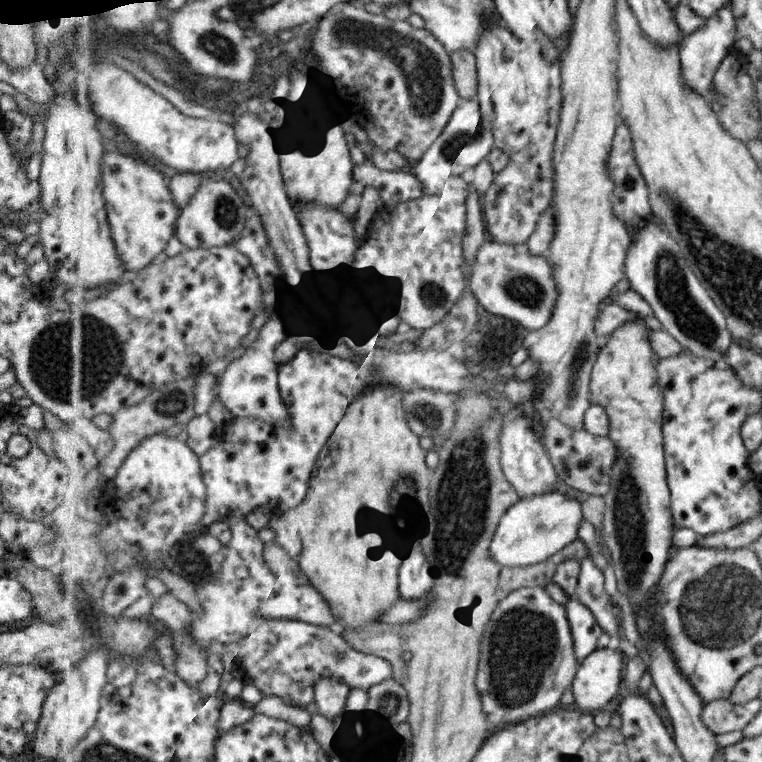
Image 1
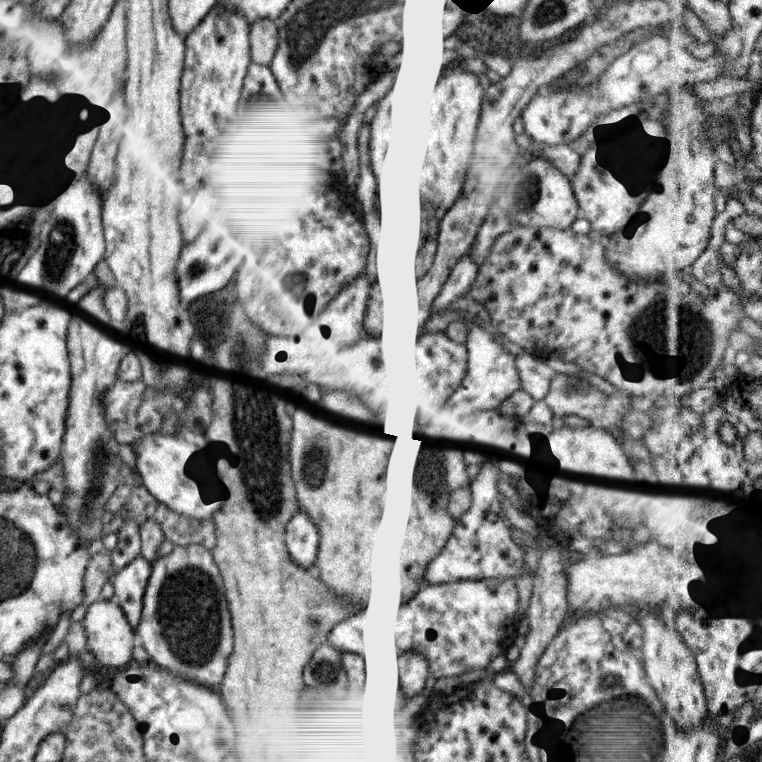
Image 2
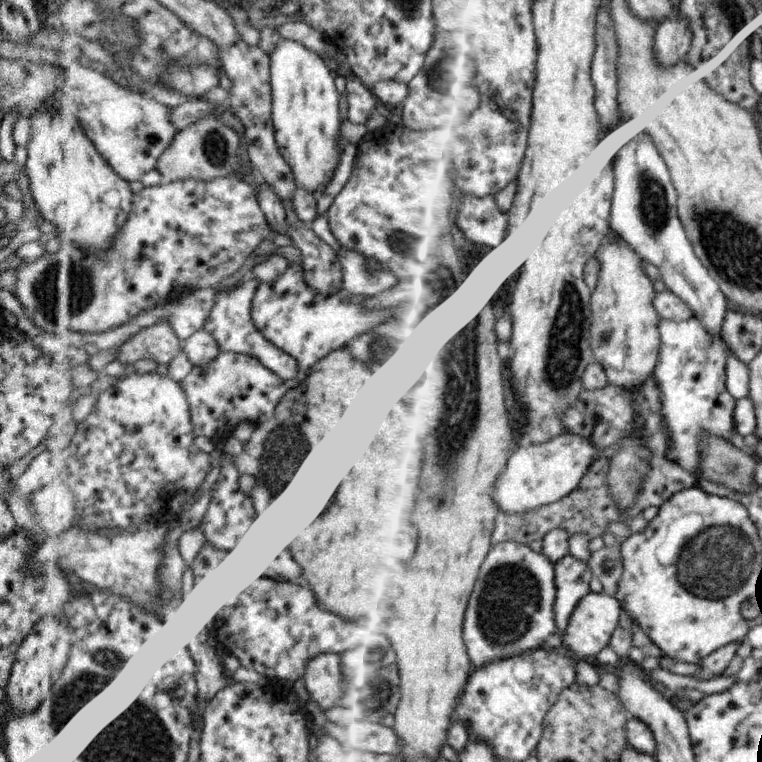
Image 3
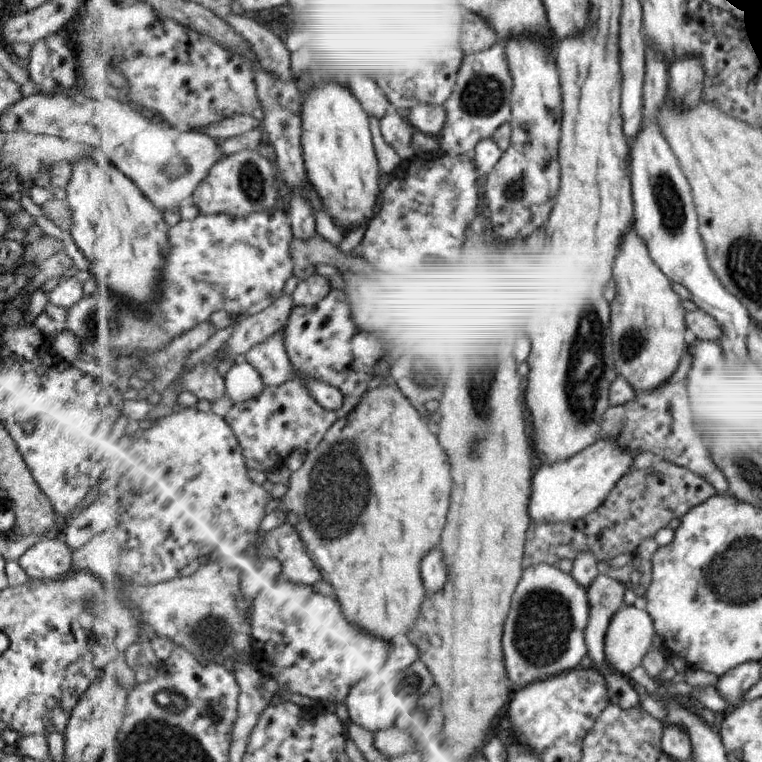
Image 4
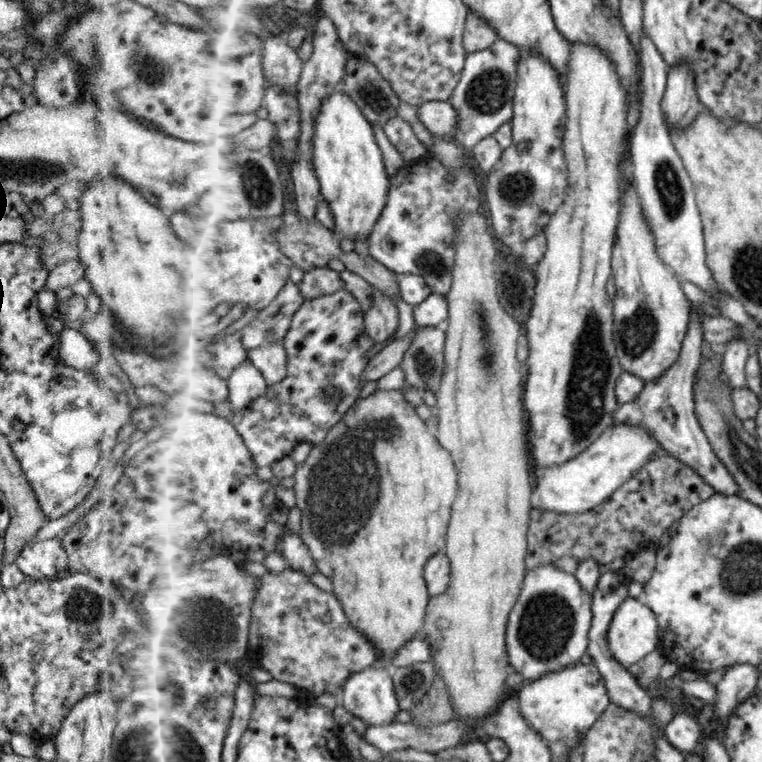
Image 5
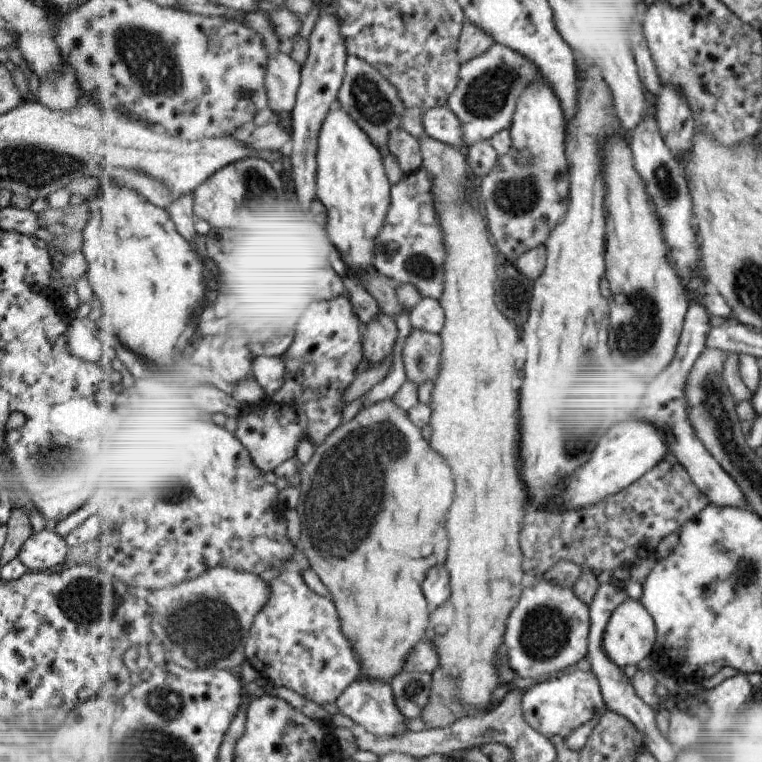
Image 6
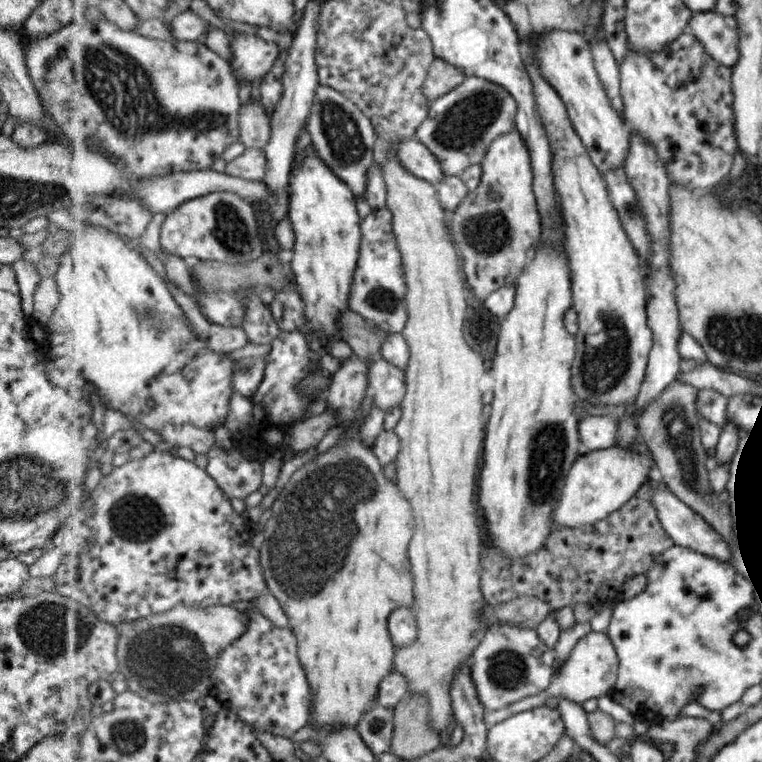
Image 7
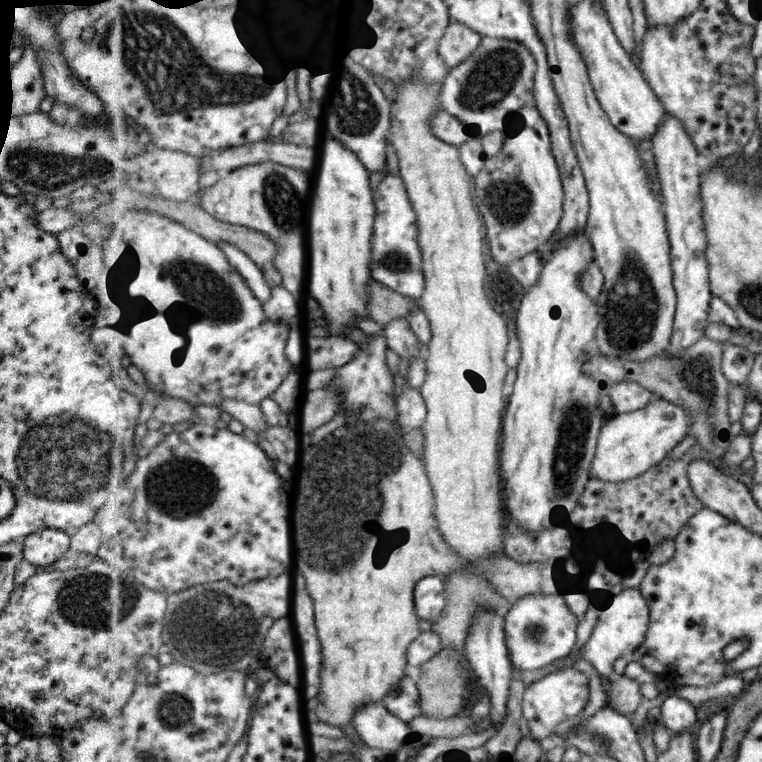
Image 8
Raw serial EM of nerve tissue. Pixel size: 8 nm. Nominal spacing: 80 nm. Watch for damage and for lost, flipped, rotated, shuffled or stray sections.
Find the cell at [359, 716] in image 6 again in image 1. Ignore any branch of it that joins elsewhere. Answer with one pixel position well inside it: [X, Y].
[332, 695]

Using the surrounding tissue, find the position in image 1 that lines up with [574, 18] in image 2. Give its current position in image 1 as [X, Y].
[187, 47]

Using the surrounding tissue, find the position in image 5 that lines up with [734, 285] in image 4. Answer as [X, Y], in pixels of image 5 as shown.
[738, 282]

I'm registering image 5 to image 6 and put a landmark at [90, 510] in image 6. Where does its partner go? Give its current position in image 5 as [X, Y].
[90, 516]

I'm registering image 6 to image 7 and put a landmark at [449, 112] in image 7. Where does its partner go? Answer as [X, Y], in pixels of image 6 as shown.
[477, 77]

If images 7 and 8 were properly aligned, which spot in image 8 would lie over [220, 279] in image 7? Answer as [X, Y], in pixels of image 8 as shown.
[270, 248]

